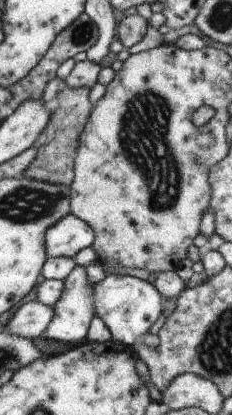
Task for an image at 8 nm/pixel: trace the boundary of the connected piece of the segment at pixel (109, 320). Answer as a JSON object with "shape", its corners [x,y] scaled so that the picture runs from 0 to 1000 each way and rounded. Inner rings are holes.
{"shape":[[[453,663],[401,692],[405,761],[422,761],[474,800],[474,814],[543,836],[608,817],[698,749],[698,713],[634,677],[573,663]]]}

